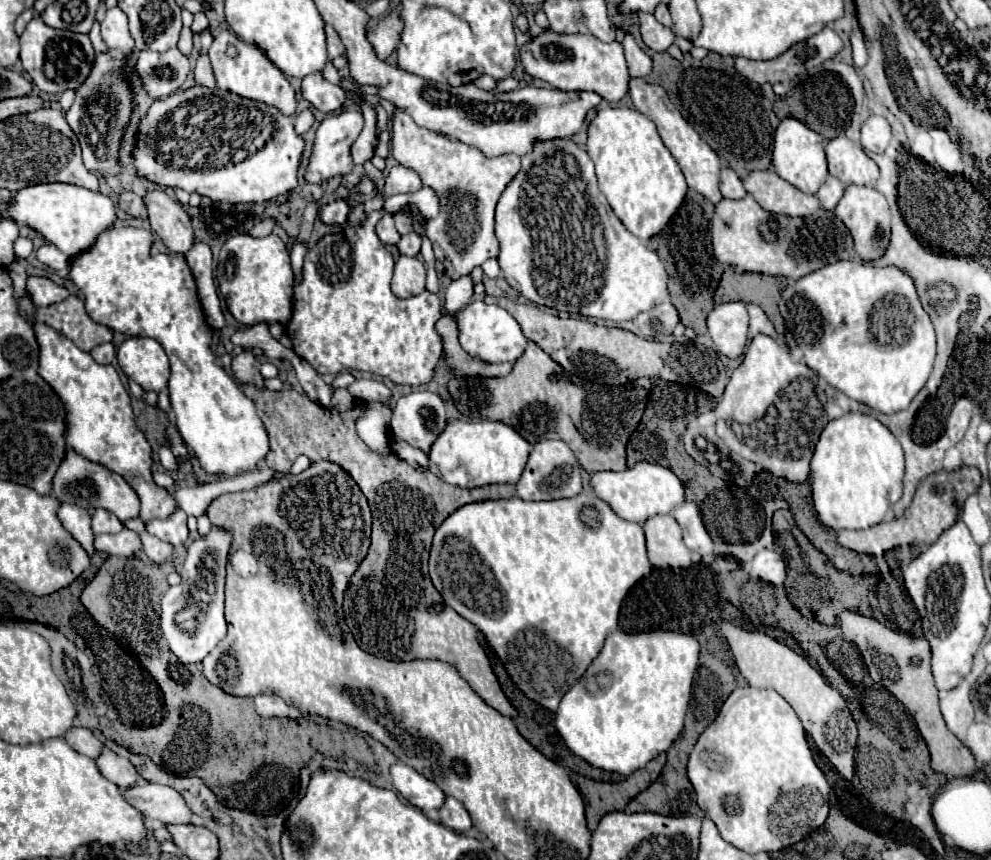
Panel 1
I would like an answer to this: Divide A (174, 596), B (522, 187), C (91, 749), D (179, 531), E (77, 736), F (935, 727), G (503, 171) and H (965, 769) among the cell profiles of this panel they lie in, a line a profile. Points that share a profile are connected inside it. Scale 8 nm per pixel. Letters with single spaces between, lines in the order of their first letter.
A
B
C E
D
F H
G

